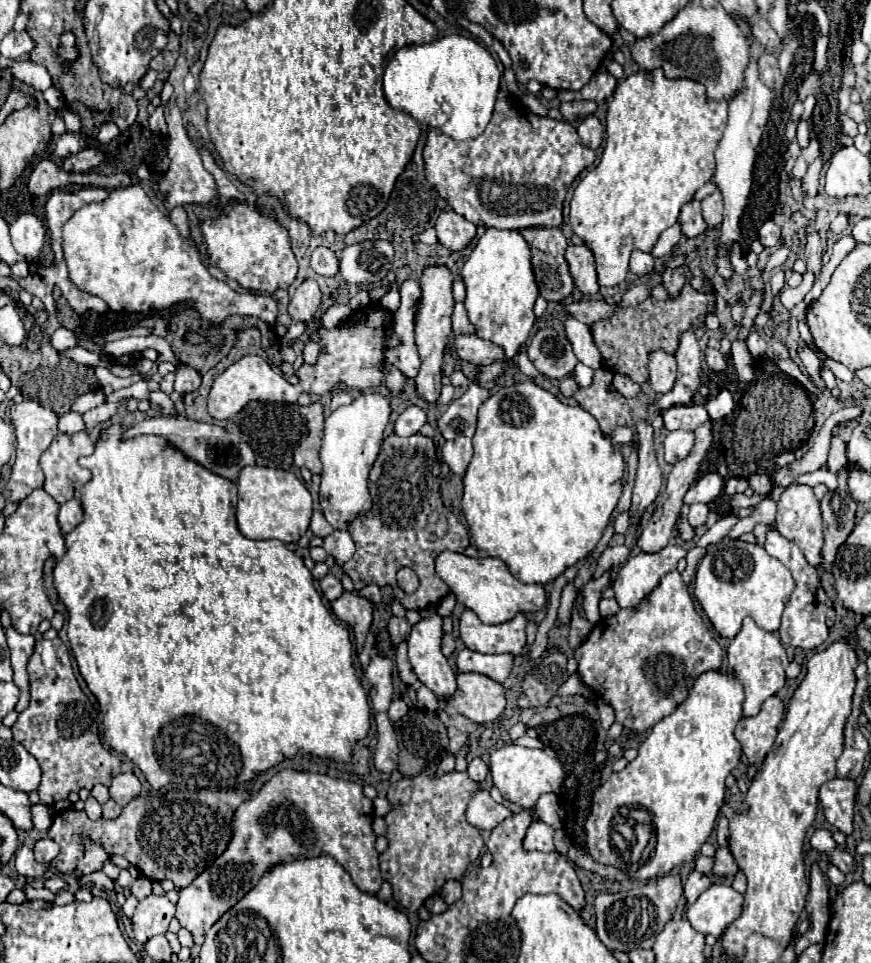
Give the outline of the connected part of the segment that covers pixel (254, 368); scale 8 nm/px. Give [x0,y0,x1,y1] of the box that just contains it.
[207,354,301,420]

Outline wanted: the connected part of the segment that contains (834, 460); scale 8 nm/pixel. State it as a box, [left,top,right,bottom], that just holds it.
[827,434,847,472]

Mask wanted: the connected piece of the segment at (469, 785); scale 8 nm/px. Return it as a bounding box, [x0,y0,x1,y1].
[379,770,485,912]

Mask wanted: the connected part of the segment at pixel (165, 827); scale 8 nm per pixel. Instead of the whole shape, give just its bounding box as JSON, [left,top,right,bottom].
[47,788,253,890]

